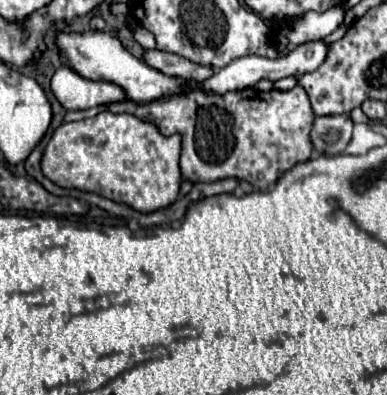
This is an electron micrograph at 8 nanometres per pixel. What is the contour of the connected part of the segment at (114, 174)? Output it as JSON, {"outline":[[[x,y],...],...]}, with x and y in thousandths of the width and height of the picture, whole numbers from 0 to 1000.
{"outline":[[[264,281],[238,301],[155,316],[114,377],[109,438],[165,478],[207,478],[326,514],[346,534],[388,539],[460,504],[470,347],[419,342],[393,306],[336,286]]]}

